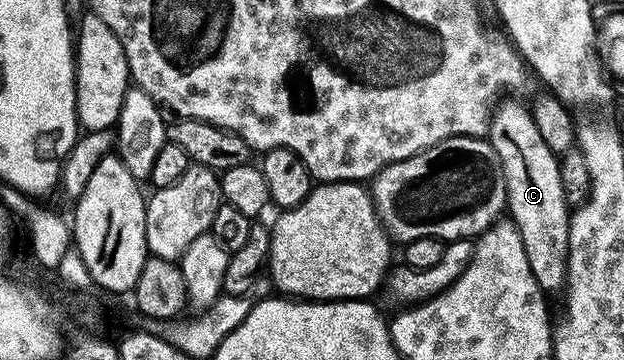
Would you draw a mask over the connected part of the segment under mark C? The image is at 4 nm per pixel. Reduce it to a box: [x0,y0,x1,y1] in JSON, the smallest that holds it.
[487,100,571,294]

